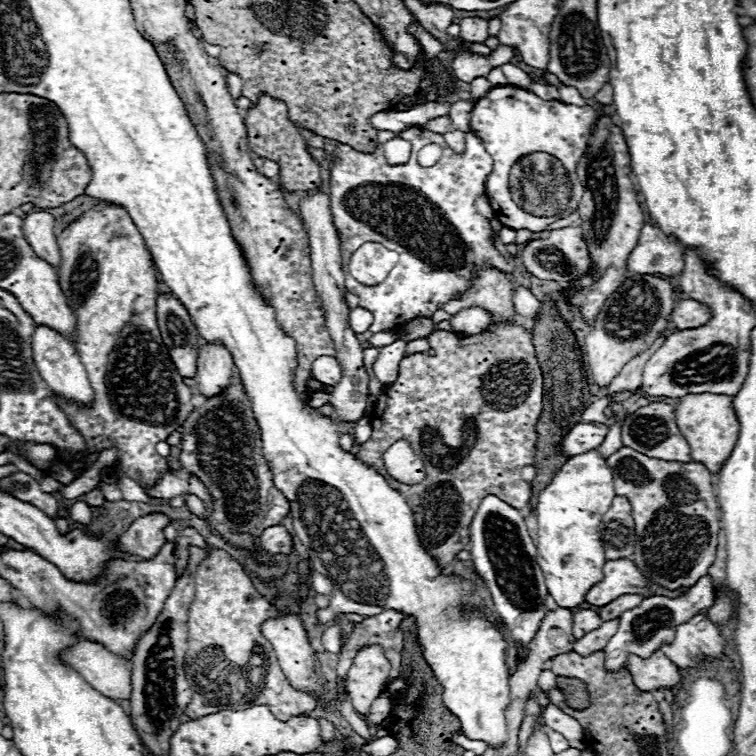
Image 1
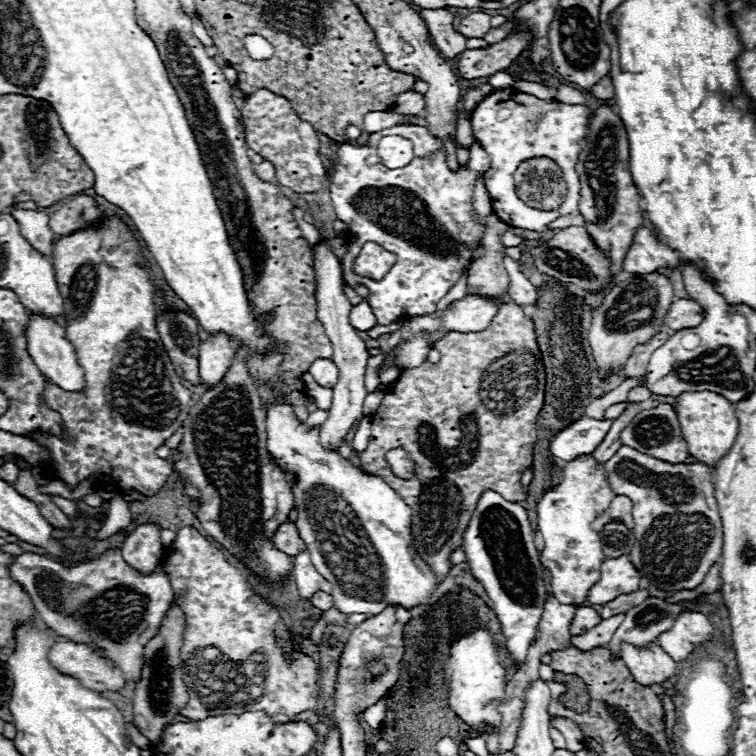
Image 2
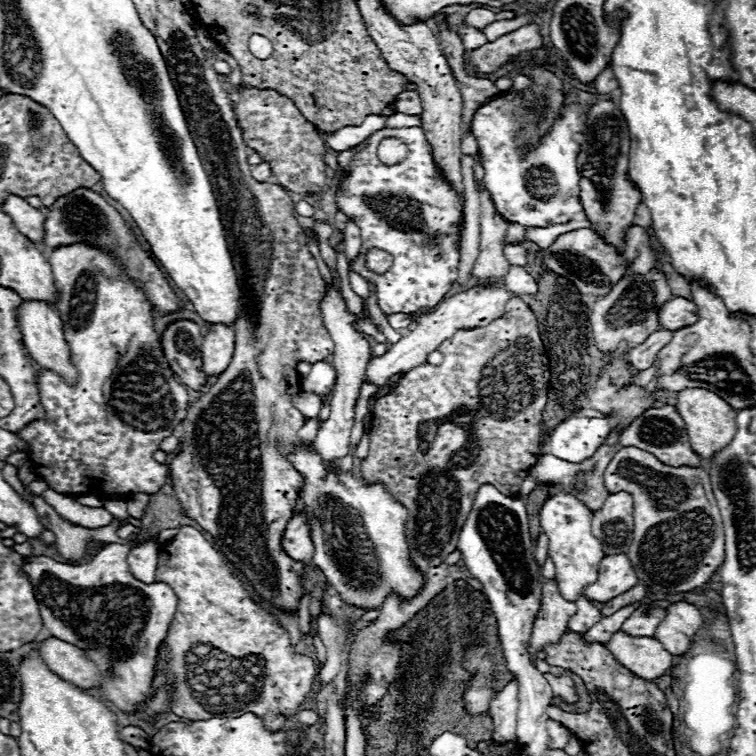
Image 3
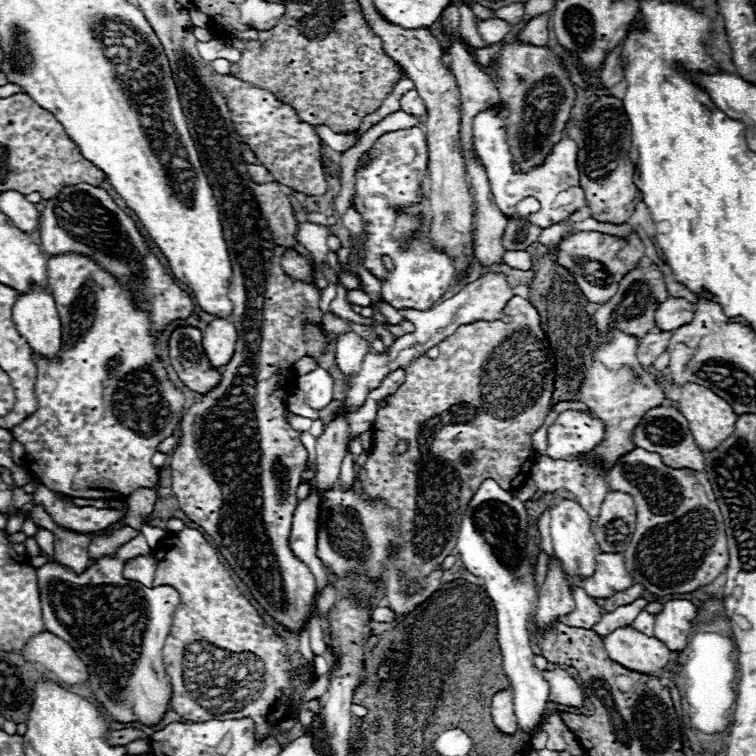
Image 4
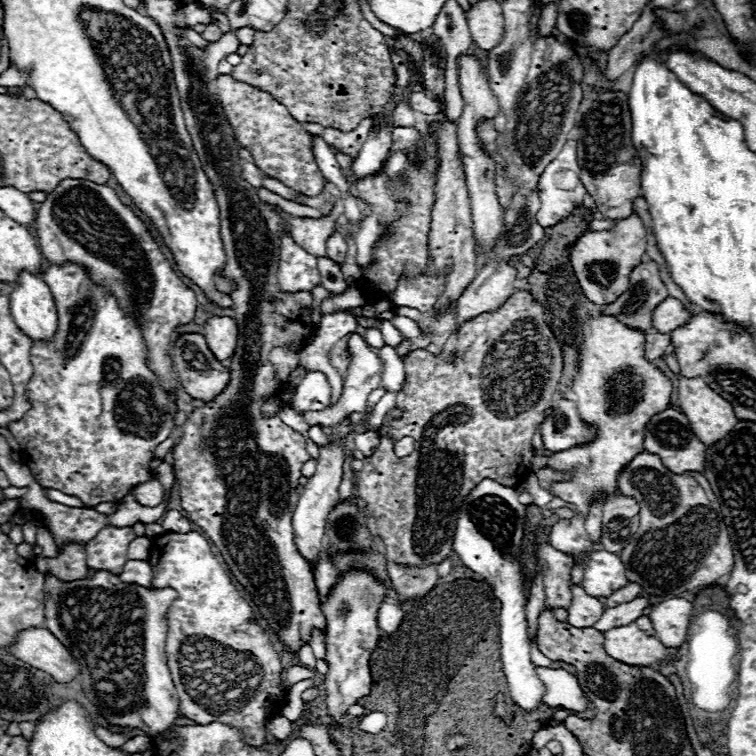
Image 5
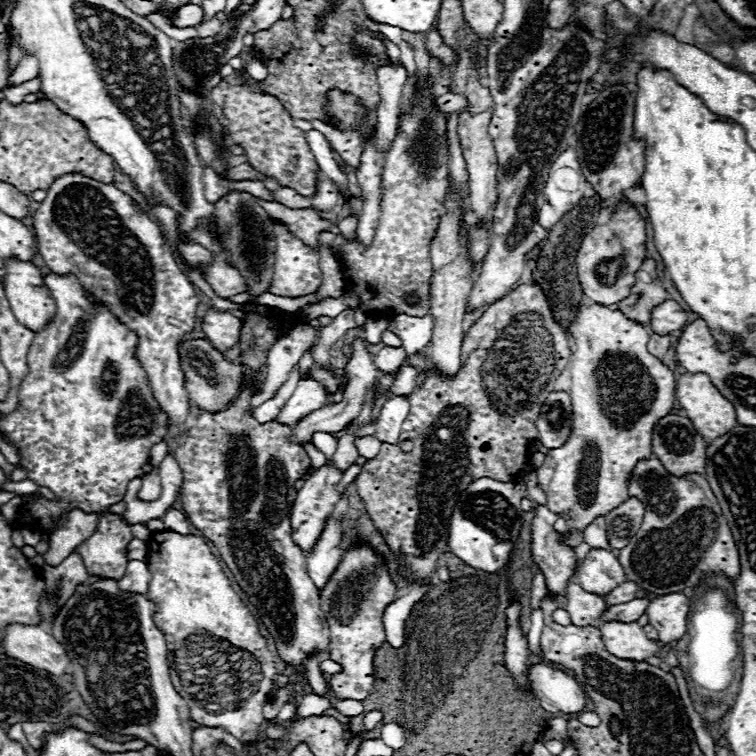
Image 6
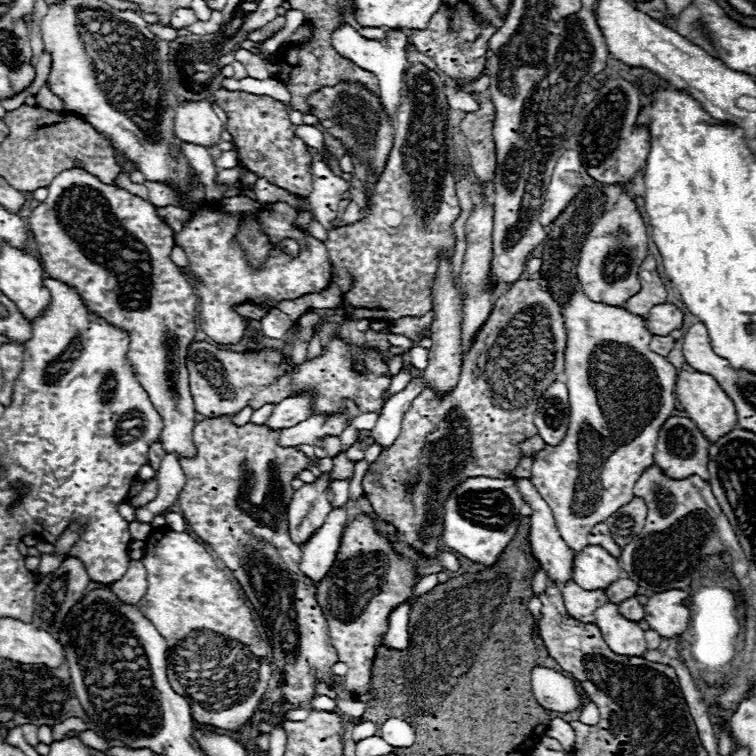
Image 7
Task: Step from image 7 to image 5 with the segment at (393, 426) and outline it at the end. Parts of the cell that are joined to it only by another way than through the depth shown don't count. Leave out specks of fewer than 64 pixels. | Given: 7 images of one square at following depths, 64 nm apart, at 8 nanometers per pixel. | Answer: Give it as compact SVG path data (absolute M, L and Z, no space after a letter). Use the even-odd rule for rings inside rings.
M404 437L395 442L395 453L398 457L404 457L414 450L414 439L411 437Z

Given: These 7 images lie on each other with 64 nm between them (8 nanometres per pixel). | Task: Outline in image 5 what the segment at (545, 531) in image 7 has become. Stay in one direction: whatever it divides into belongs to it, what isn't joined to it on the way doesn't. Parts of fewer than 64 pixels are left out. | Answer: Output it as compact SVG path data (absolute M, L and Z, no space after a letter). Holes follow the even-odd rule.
M538 532L540 548L538 548L538 564L544 574L544 608L546 610L558 610L568 608L572 604L570 594L570 570L574 566L572 558L554 550L550 544L546 544L546 538L542 532Z

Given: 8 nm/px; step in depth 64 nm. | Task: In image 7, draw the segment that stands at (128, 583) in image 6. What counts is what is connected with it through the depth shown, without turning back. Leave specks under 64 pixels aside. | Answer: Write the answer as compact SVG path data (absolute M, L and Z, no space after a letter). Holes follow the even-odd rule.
M130 560L130 566L122 580L114 582L114 592L120 596L124 602L140 602L142 596L148 590L148 572L142 564L142 560Z

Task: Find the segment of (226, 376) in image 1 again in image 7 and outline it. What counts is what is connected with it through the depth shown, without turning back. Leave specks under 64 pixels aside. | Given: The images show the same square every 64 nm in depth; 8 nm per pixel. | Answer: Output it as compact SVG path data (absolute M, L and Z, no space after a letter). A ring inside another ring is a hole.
M208 202L204 208L200 208L190 222L182 228L182 232L176 236L176 244L184 248L190 260L190 272L198 274L202 278L202 284L198 284L190 272L188 278L194 282L194 288L202 300L200 306L200 328L216 342L216 344L236 344L242 340L246 322L240 314L236 314L230 306L232 304L244 304L250 302L248 298L260 298L260 296L270 296L270 302L264 302L260 306L272 308L280 300L294 300L304 294L320 292L328 286L330 280L330 264L328 264L328 250L326 246L312 238L302 234L294 226L294 216L296 210L290 208L288 204L276 202L272 204L274 212L268 214L268 210L262 210L260 222L262 222L262 232L270 236L274 242L274 250L270 252L270 258L266 266L260 272L252 272L244 260L242 248L234 242L234 234L238 230L238 220L224 216L222 210L218 208L218 202ZM292 238L300 246L300 254L296 258L280 252L280 240Z

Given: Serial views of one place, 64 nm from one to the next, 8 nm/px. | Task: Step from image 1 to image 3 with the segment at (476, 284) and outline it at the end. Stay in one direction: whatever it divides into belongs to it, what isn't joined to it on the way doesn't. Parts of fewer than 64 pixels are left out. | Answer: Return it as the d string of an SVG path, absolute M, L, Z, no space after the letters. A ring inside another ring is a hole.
M488 190L480 192L480 204L480 254L476 258L472 276L478 278L478 286L496 286L508 272L508 260L504 258L508 220L498 214Z

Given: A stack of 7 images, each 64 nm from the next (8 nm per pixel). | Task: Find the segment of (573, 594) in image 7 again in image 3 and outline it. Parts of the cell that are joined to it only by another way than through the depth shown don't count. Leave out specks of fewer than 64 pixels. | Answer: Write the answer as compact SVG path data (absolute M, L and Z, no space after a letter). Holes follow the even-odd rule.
M582 596L580 600L576 600L576 606L578 606L578 610L576 610L576 614L568 620L568 630L570 630L570 632L584 634L588 628L592 628L592 624L598 624L598 622L600 622L602 614L600 614L600 610L594 608L592 602L590 602L588 598L584 598L584 596Z

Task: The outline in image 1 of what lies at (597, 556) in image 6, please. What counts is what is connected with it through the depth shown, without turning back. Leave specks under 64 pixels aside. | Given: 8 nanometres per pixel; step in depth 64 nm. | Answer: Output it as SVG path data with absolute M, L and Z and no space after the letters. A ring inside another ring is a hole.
M606 560L604 578L588 590L586 602L594 606L608 604L608 600L616 600L616 596L622 596L624 592L640 592L644 598L652 596L644 574L632 560Z

